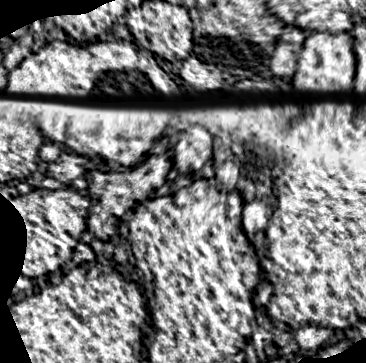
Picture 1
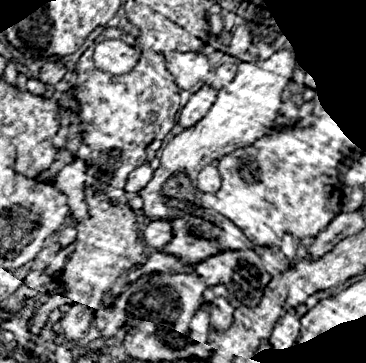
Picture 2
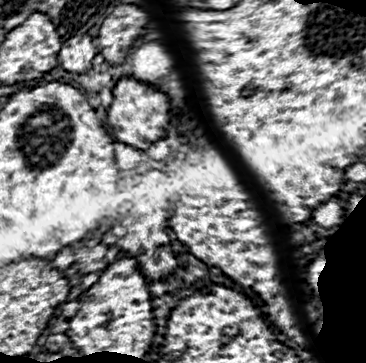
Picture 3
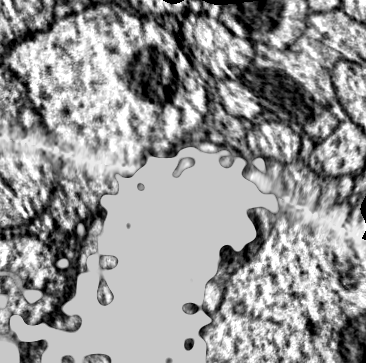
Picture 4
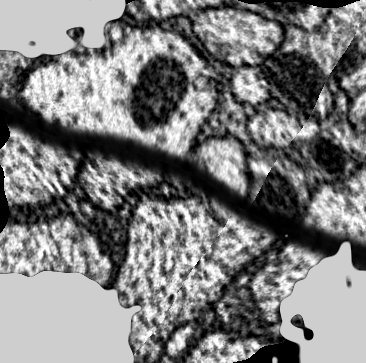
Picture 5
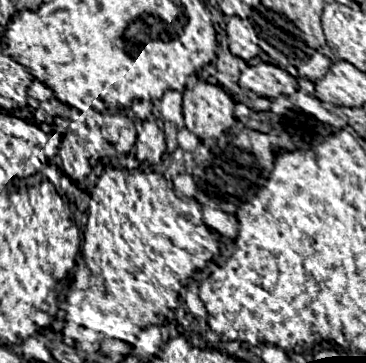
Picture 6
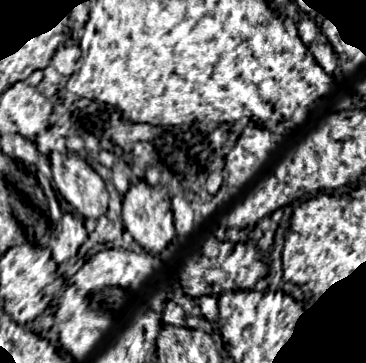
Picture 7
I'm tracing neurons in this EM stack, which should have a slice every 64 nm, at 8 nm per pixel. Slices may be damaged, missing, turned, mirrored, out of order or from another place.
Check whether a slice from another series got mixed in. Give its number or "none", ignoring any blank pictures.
2

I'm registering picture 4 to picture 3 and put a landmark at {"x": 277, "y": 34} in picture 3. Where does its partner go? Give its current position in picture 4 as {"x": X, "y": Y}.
{"x": 354, "y": 296}

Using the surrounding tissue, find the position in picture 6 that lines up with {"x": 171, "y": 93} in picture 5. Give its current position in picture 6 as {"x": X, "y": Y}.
{"x": 176, "y": 26}

